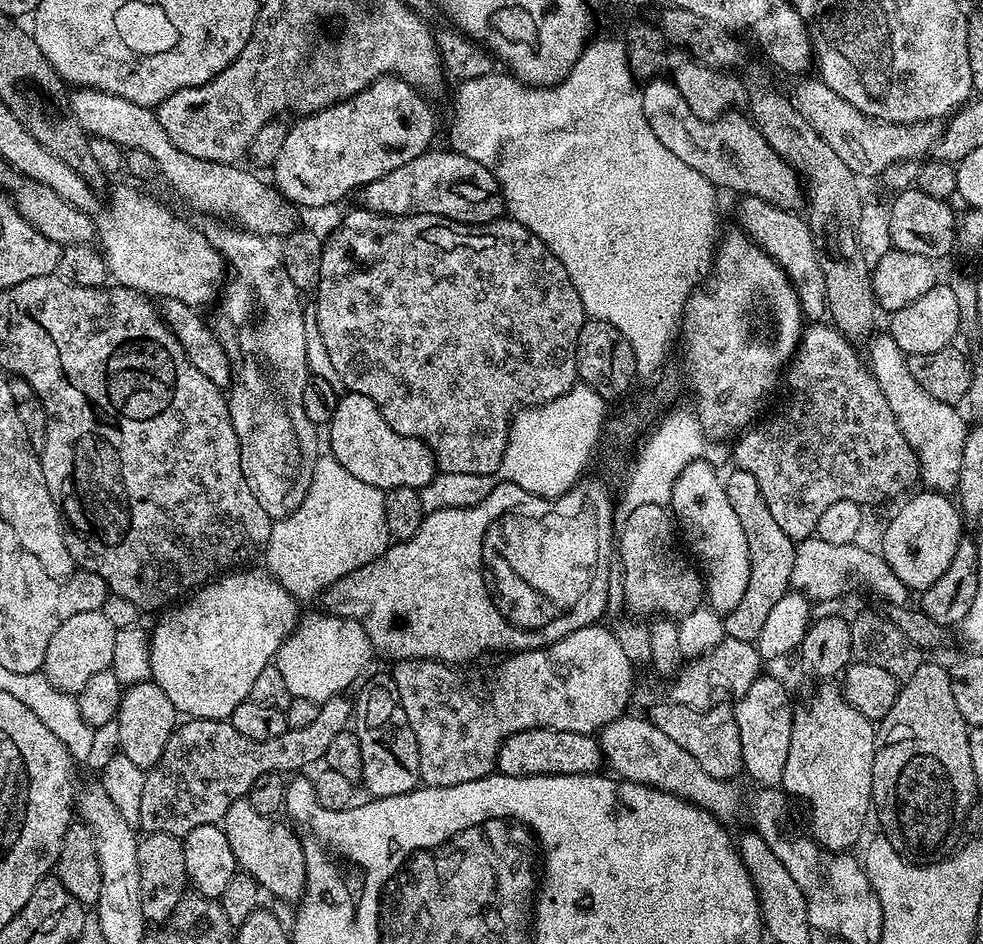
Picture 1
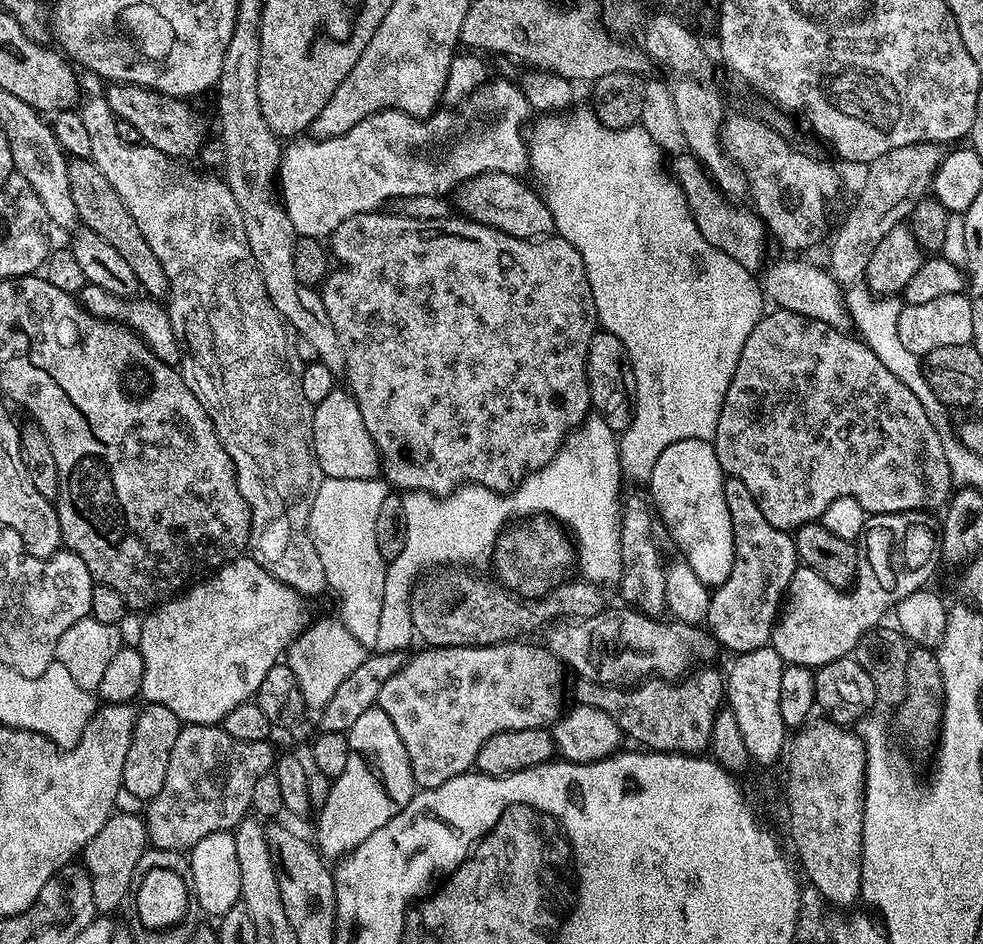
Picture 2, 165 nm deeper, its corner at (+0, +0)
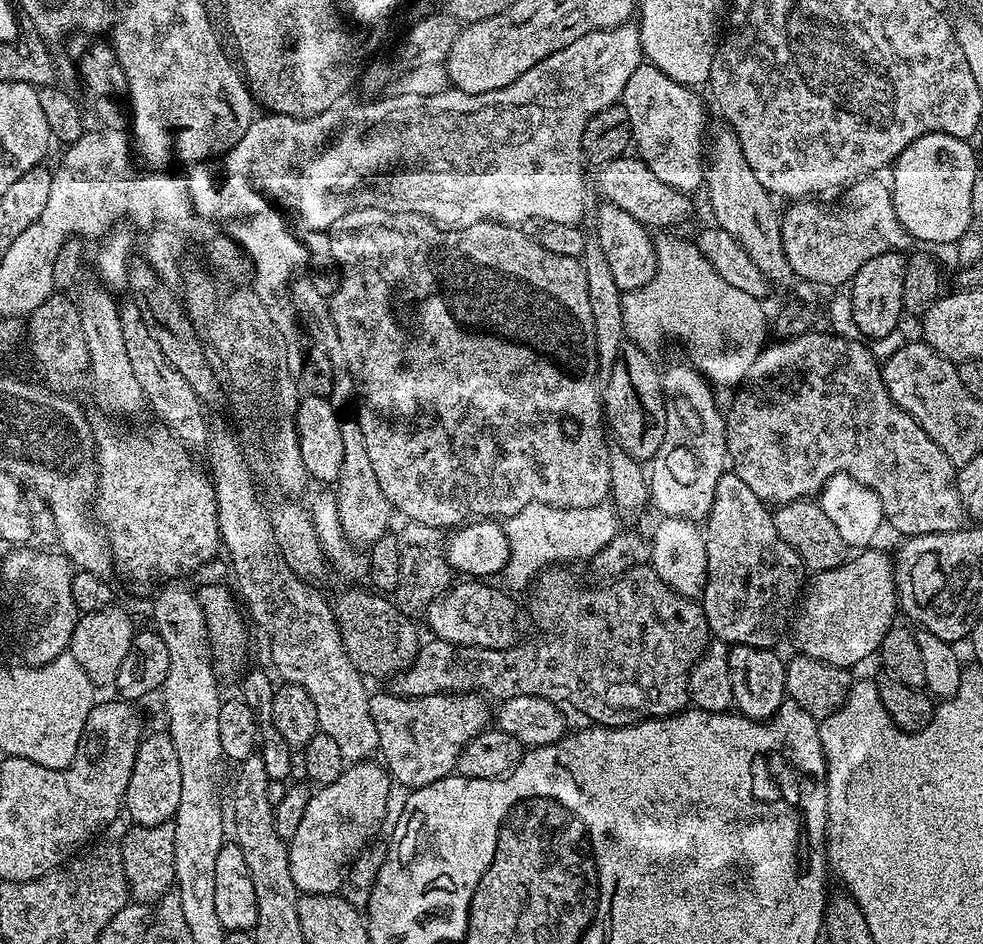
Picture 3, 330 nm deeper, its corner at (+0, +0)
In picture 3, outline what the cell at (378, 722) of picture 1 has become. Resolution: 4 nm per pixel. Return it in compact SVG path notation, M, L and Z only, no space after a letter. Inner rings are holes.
M369 758L345 767L338 782L317 787L311 793L298 830L287 841L290 878L297 893L306 896L339 893L346 869L365 844L379 833L376 831L388 812L390 777L383 763L374 761Z

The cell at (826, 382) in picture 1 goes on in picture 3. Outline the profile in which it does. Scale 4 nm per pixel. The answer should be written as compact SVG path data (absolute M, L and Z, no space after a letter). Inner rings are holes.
M808 330L801 331L799 334L793 334L787 338L777 339L777 344L769 343L758 354L758 358L754 358L754 366L750 366L748 371L748 379L741 383L736 390L736 396L732 400L732 404L726 410L726 419L724 422L724 429L726 430L726 450L728 451L727 463L730 465L731 471L738 474L738 478L742 478L742 482L746 482L746 486L750 486L750 490L754 490L754 494L758 494L758 498L763 500L769 506L779 506L781 504L789 504L795 500L807 500L815 497L826 486L827 480L834 478L834 474L845 472L850 478L854 478L858 482L862 482L862 486L870 486L870 490L874 490L874 494L878 494L878 499L882 501L882 510L884 511L884 519L887 527L893 528L896 532L901 532L901 537L907 538L909 536L921 536L922 534L942 534L943 532L956 532L960 528L965 527L966 524L966 509L962 506L962 498L958 494L958 486L956 485L956 473L958 471L957 465L950 462L950 458L946 458L939 446L932 441L930 434L926 434L926 430L922 430L922 426L918 426L918 422L910 414L906 414L906 410L902 410L902 406L898 406L898 402L894 402L894 398L890 398L890 394L884 385L884 373L881 365L878 363L877 357L873 356L871 347L867 343L861 342L856 338L849 338L839 334L833 334L831 331L825 332L808 332Z

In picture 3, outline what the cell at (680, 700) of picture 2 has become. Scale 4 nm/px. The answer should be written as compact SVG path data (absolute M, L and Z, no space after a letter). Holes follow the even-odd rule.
M637 562L628 569L624 575L616 580L605 583L600 588L579 588L572 584L572 576L567 572L568 568L564 566L553 566L544 569L539 576L535 577L532 592L532 620L538 627L544 628L544 633L537 640L524 640L514 642L508 648L471 648L465 644L455 644L445 640L428 638L421 643L418 654L412 660L412 665L404 668L397 676L391 677L387 681L386 688L394 696L433 696L434 694L459 694L461 692L474 692L483 694L485 697L499 698L500 700L509 700L515 696L537 696L554 700L561 705L573 708L576 712L581 712L585 716L585 721L601 728L625 728L641 718L655 718L657 716L673 716L675 712L682 712L689 707L688 699L688 671L692 669L692 664L704 653L704 649L710 643L710 633L706 614L704 613L703 603L697 602L690 597L684 597L676 593L658 576L655 570L647 563Z

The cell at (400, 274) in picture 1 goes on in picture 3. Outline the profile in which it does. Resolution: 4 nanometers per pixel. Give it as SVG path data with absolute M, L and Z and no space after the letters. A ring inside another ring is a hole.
M359 208L358 210L350 210L350 214L342 214L342 218L338 218L338 222L334 222L326 233L327 251L332 253L336 265L340 268L340 285L336 293L330 297L330 307L334 326L338 330L338 342L342 342L342 354L346 354L346 366L352 375L354 396L358 404L360 400L360 409L354 412L354 416L360 422L362 439L366 442L366 455L370 458L370 466L374 466L374 478L378 478L378 486L382 486L382 494L386 494L389 505L395 511L397 508L406 519L421 524L421 526L416 525L421 529L448 528L447 530L452 530L473 518L507 518L518 514L518 510L531 504L548 504L552 508L585 508L586 506L603 504L610 496L610 458L608 457L610 440L606 435L602 392L596 386L594 313L590 308L586 270L579 259L554 254L542 247L539 239L532 237L531 240L526 233L520 231L524 230L499 222L485 222L465 228L441 228L439 224L435 224L433 220L428 220L417 212L391 212L377 208Z

